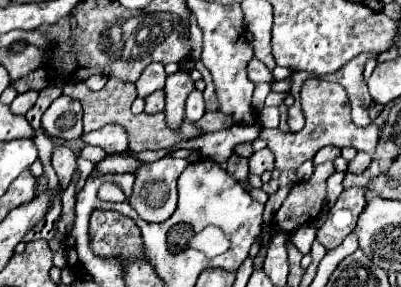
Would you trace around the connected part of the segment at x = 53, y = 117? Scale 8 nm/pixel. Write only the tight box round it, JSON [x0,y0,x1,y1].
[42,94,82,140]

